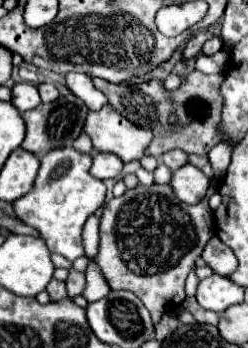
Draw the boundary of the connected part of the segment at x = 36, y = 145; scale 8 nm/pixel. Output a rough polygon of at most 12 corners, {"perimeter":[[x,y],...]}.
{"perimeter":[[74,94],[24,112],[22,148],[42,156],[84,130]]}

